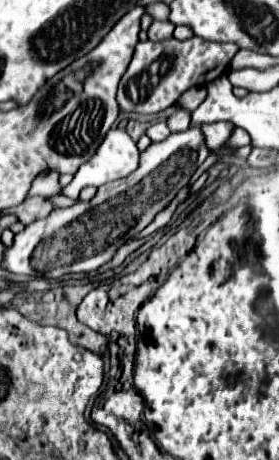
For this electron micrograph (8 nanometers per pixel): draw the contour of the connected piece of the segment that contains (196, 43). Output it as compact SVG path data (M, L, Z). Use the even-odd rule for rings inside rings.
M174 37L166 41L140 41L134 49L134 57L120 79L118 85L118 105L122 111L134 111L142 115L160 113L172 105L176 105L178 97L196 85L208 85L220 75L228 73L228 65L234 55L240 51L234 43L214 43L200 37L190 37L186 41L178 41ZM156 61L156 79L138 79L148 67Z

